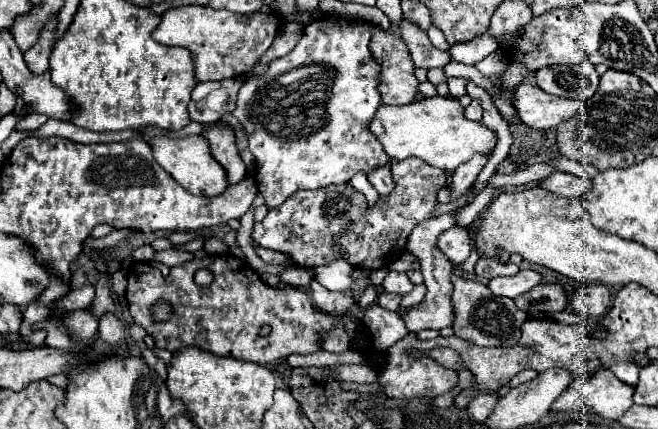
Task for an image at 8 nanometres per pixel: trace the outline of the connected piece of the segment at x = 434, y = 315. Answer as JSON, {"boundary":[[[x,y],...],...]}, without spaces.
{"boundary":[[[452,210],[452,212],[442,214],[442,216],[438,216],[438,218],[424,220],[424,222],[420,222],[420,224],[412,230],[412,234],[408,236],[408,250],[414,252],[414,256],[420,260],[420,270],[422,270],[422,274],[424,274],[424,284],[426,284],[426,288],[428,288],[426,298],[424,298],[418,306],[402,308],[402,310],[398,312],[410,332],[420,332],[420,330],[428,330],[428,328],[440,330],[440,328],[450,326],[452,320],[454,320],[454,318],[452,318],[452,304],[450,304],[450,292],[452,292],[452,282],[450,282],[450,278],[452,278],[452,264],[450,264],[450,260],[446,260],[446,258],[438,252],[438,248],[436,248],[436,238],[438,238],[444,230],[456,226],[456,212],[458,212],[458,210]]]}

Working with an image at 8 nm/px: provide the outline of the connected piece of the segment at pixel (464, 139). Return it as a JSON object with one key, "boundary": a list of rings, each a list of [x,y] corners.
{"boundary":[[[434,96],[422,102],[410,102],[406,106],[382,104],[374,120],[370,122],[370,130],[392,160],[416,156],[446,172],[454,172],[460,164],[464,164],[478,152],[484,156],[490,154],[498,142],[494,130],[486,128],[482,122],[468,120],[464,116],[462,104],[450,96]]]}

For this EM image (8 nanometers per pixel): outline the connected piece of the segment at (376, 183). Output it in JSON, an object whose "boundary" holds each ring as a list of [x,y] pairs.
{"boundary":[[[382,166],[382,168],[374,170],[374,172],[370,172],[368,180],[378,190],[378,194],[384,196],[384,198],[394,190],[394,180],[392,180],[392,174],[390,174],[388,166]]]}

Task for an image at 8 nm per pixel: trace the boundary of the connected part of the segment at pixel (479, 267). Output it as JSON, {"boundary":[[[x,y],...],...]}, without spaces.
{"boundary":[[[480,258],[478,262],[476,262],[476,274],[478,276],[482,276],[482,278],[488,278],[488,280],[492,280],[494,276],[510,276],[510,274],[514,274],[514,272],[518,272],[520,268],[518,266],[514,266],[514,264],[510,264],[510,262],[500,262],[500,260],[494,260],[494,258]]]}

